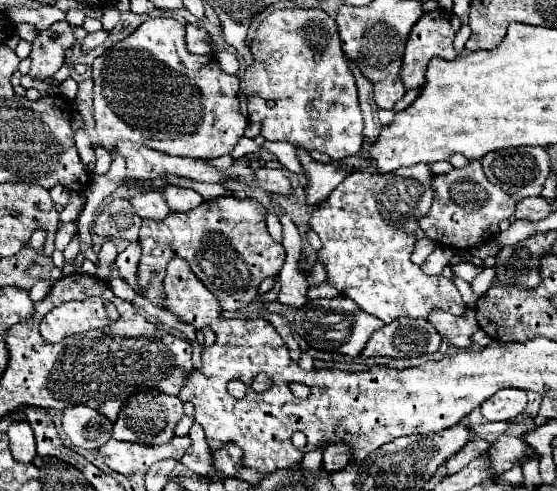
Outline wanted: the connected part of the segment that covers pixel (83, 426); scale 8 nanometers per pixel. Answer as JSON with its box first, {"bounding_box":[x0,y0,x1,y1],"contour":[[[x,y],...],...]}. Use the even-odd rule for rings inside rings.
{"bounding_box":[63,406,113,450],"contour":[[[71,406],[63,410],[63,432],[75,446],[95,450],[111,440],[113,422],[89,406]]]}

